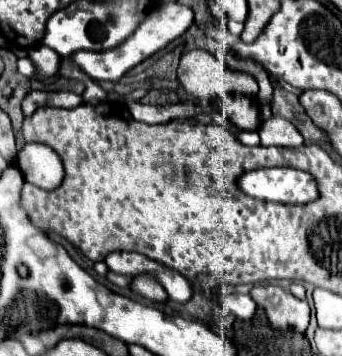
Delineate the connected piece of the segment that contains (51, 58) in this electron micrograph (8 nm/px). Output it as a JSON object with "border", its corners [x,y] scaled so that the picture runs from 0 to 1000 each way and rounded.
{"border":[[[114,124],[82,138],[82,154],[102,180],[102,191],[108,191],[102,225],[132,225],[132,219],[149,219],[173,202],[173,169],[178,163],[167,157],[167,146]]]}

